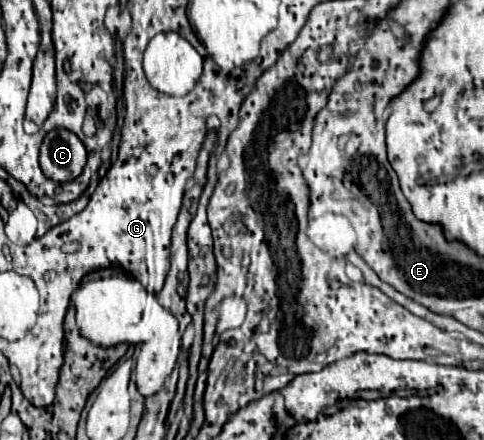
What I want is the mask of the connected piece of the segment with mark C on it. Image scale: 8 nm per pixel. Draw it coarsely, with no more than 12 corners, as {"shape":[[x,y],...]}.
{"shape":[[74,132],[44,136],[40,168],[54,182],[80,176],[86,148]]}

